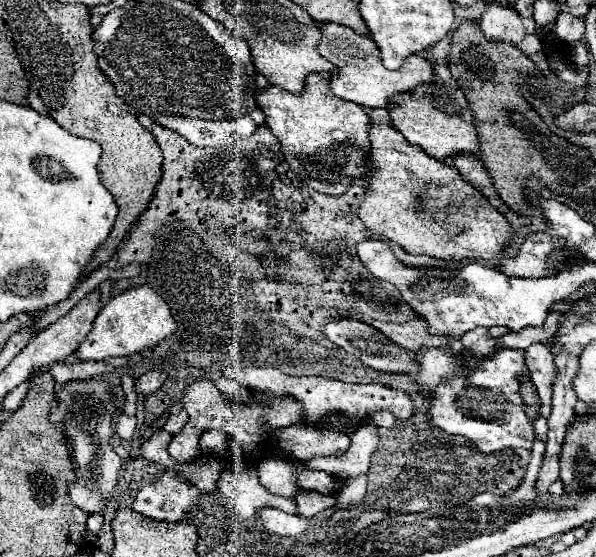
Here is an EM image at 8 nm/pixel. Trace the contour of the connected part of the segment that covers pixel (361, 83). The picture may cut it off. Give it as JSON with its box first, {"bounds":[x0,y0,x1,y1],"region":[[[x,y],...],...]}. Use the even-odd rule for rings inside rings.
{"bounds":[318,24,434,108],"region":[[[320,24],[322,28],[322,42],[318,44],[320,54],[338,66],[338,74],[330,78],[330,88],[336,96],[348,102],[356,102],[364,108],[388,108],[392,96],[400,92],[416,90],[420,84],[430,84],[434,78],[434,64],[420,56],[408,56],[398,72],[386,70],[380,60],[380,50],[372,44],[370,36],[354,34],[352,28],[340,24]]]}

